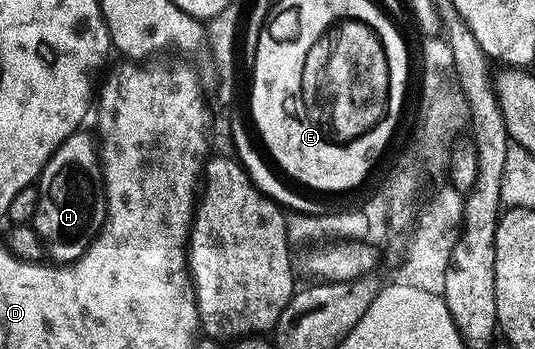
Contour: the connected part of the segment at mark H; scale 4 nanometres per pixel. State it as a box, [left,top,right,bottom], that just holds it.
[32,130,108,265]

